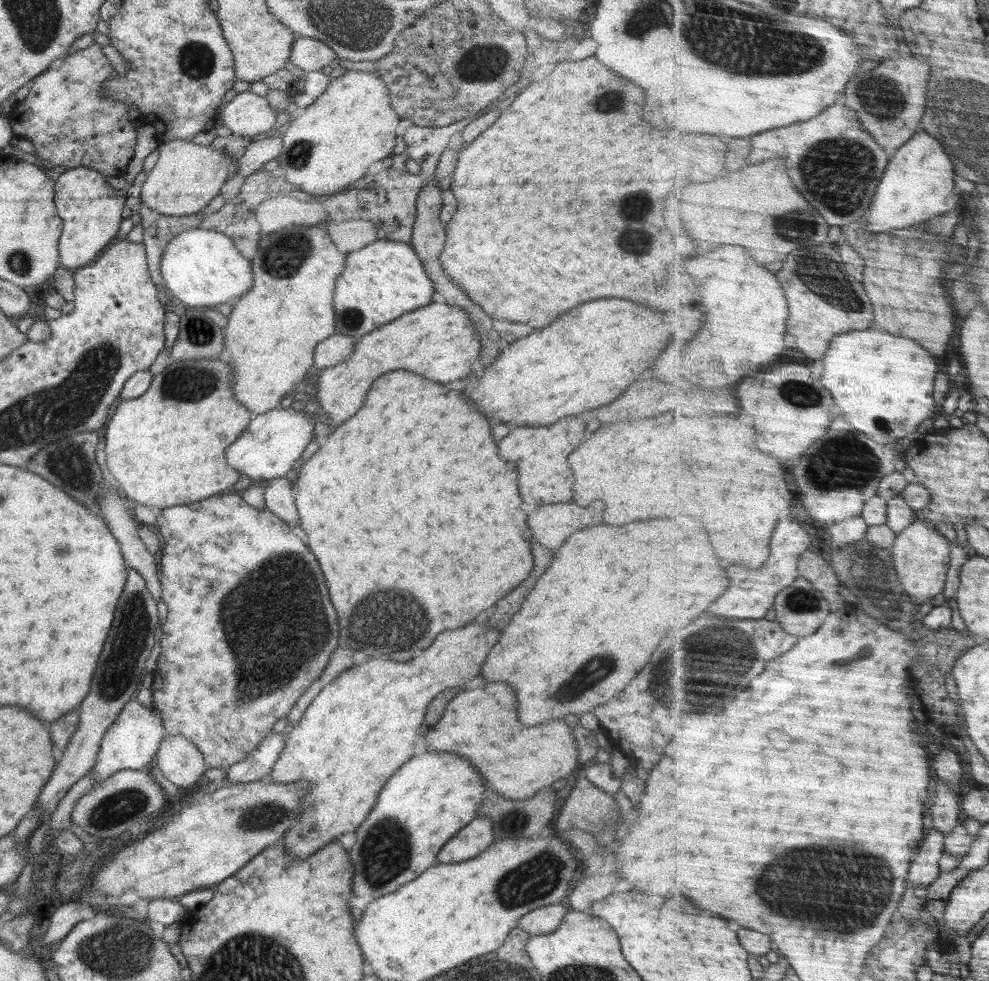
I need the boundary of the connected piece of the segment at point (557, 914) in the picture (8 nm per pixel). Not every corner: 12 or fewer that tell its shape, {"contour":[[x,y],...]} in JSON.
{"contour":[[561,903],[536,908],[520,918],[529,935],[549,934],[567,912]]}

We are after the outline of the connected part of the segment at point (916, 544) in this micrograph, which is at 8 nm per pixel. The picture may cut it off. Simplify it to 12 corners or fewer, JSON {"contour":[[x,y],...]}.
{"contour":[[918,518],[892,552],[922,604],[946,590],[952,542]]}

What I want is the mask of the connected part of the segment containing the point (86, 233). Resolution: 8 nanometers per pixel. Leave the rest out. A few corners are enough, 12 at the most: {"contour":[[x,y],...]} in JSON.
{"contour":[[97,171],[56,180],[59,259],[88,265],[123,222],[126,189]]}

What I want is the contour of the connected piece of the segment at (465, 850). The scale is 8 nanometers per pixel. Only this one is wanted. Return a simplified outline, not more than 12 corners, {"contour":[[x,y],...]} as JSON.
{"contour":[[474,817],[437,854],[440,863],[477,857],[494,841],[492,821]]}

